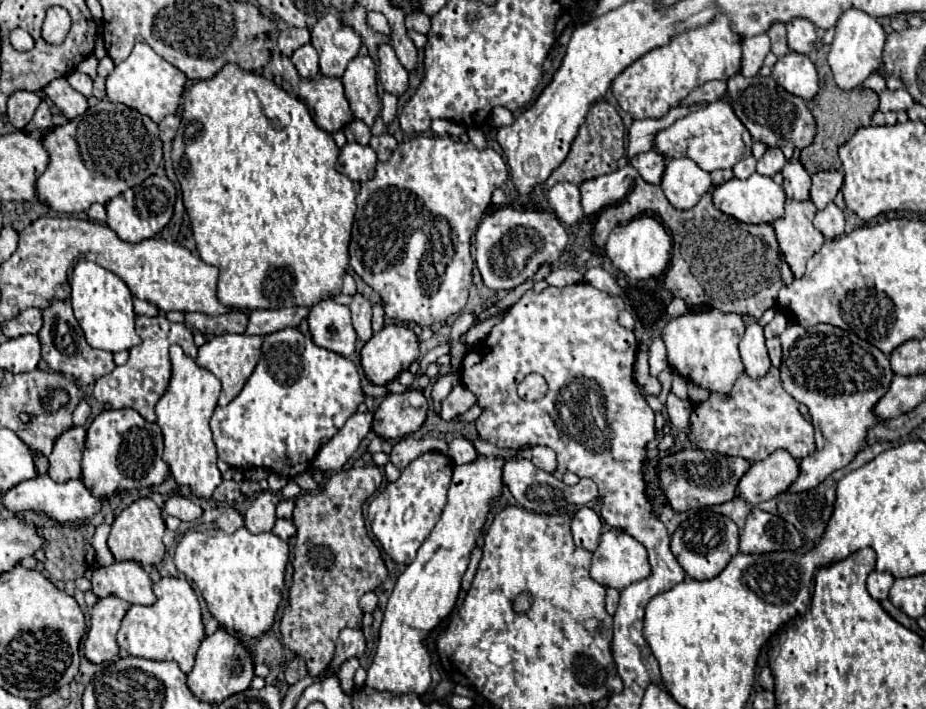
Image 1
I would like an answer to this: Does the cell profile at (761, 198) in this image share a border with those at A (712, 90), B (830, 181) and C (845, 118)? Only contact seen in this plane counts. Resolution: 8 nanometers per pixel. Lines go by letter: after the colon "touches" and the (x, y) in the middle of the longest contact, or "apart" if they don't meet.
A: apart
B: apart
C: apart

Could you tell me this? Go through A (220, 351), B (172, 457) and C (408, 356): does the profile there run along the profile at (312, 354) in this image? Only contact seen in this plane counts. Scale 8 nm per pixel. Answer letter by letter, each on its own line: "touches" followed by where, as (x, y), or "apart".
A: touches (247, 378)
B: touches (211, 433)
C: touches (360, 372)

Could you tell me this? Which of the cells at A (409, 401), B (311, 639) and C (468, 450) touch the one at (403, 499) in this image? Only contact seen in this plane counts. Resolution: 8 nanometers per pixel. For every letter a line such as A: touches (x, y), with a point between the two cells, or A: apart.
A: apart
B: touches (378, 490)
C: touches (450, 459)

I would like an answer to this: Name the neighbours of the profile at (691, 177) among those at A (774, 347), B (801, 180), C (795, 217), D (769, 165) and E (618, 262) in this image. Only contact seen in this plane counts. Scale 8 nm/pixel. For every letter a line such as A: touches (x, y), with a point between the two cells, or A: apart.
A: apart
B: apart
C: apart
D: apart
E: apart

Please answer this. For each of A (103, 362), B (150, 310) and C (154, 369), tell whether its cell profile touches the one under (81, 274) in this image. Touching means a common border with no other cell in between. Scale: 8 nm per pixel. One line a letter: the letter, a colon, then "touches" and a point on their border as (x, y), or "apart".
A: touches (84, 333)
B: touches (133, 307)
C: touches (138, 333)

